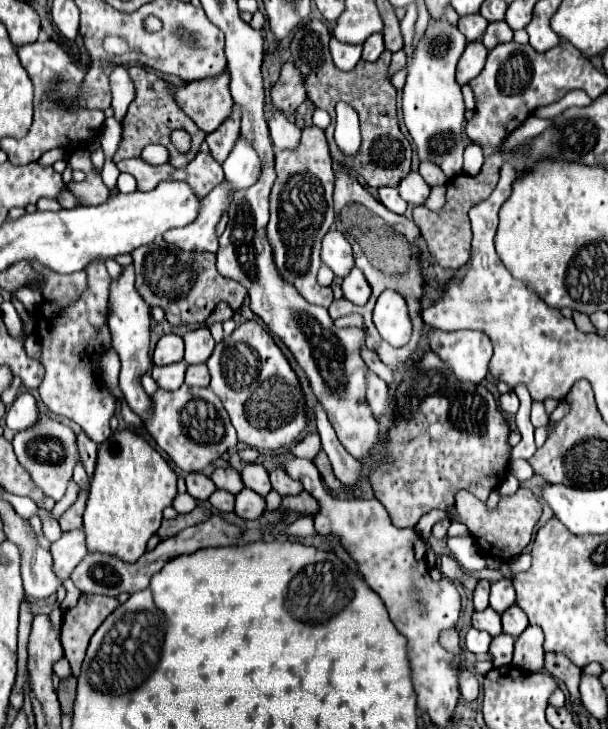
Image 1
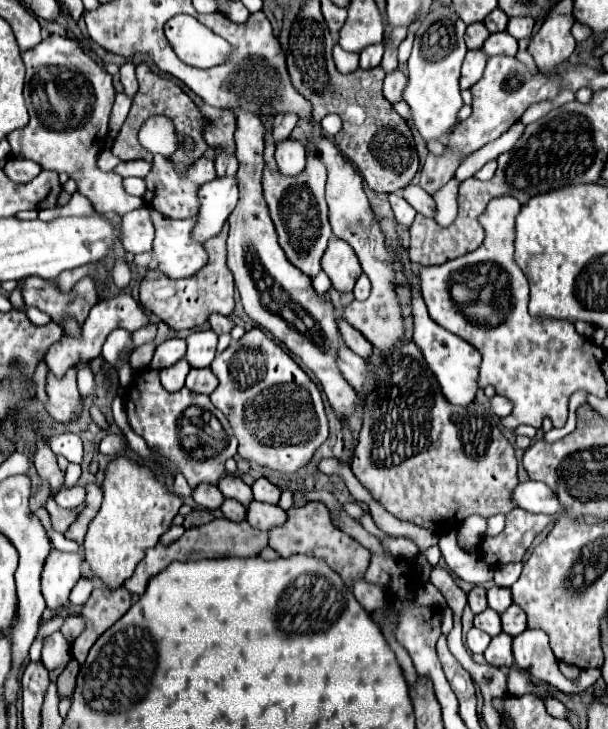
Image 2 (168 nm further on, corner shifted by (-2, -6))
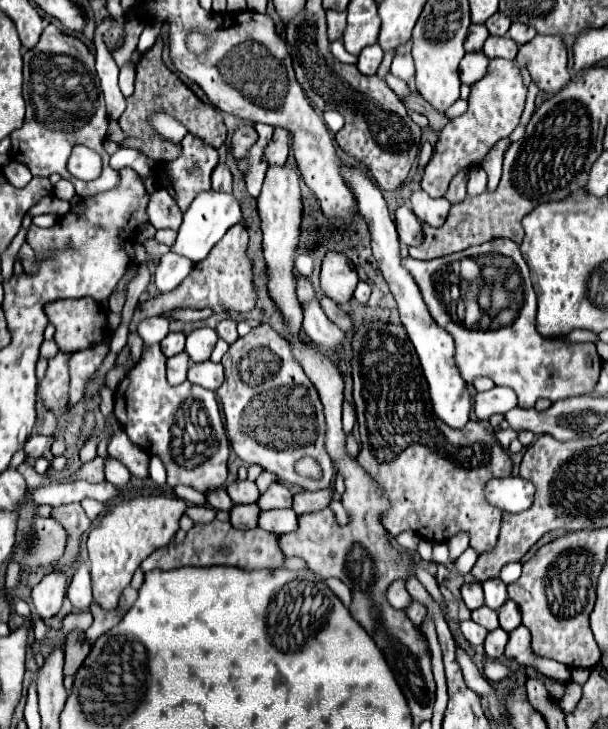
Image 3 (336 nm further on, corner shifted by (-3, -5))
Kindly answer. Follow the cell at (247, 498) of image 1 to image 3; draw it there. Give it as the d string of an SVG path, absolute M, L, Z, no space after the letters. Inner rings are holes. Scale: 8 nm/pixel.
M267 510L259 516L259 528L277 536L289 534L297 528L297 514L293 510Z

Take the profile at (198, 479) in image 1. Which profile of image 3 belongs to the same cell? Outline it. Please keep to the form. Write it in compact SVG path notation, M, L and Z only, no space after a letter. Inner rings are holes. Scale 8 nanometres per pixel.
M217 488L217 490L209 492L209 494L207 494L207 502L209 502L215 510L225 510L225 512L229 512L229 510L233 508L233 502L231 502L229 494L225 492L225 488Z

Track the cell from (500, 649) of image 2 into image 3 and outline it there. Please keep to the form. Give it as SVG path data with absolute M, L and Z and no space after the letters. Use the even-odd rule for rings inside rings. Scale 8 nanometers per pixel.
M495 628L493 632L489 632L487 634L487 638L485 638L485 652L487 652L487 656L489 658L501 658L503 656L503 650L505 650L505 646L507 646L507 638L509 638L509 634L507 632L503 632L501 628Z

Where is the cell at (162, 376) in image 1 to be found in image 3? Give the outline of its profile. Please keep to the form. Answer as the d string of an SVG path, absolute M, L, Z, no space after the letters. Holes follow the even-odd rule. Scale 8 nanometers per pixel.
M185 352L177 354L175 358L167 358L167 380L175 386L187 380L189 370L189 356Z

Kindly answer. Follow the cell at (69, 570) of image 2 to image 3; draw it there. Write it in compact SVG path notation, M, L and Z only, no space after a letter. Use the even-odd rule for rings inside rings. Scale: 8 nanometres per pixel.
M51 572L51 574L43 576L43 580L37 586L33 586L31 604L43 620L47 620L59 612L61 602L65 598L67 580L69 578L65 572Z

